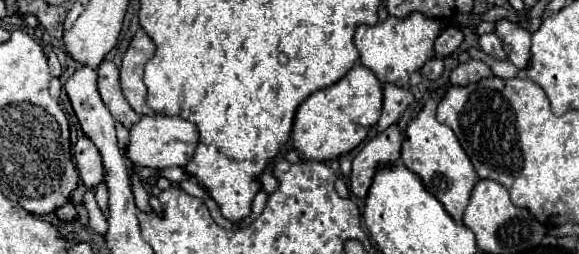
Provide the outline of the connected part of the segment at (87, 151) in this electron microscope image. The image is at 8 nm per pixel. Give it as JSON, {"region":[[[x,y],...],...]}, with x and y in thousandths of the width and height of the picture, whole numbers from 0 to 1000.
{"region":[[[138,539],[128,571],[128,634],[142,720],[159,744],[180,713],[180,642],[173,594],[152,539]]]}

